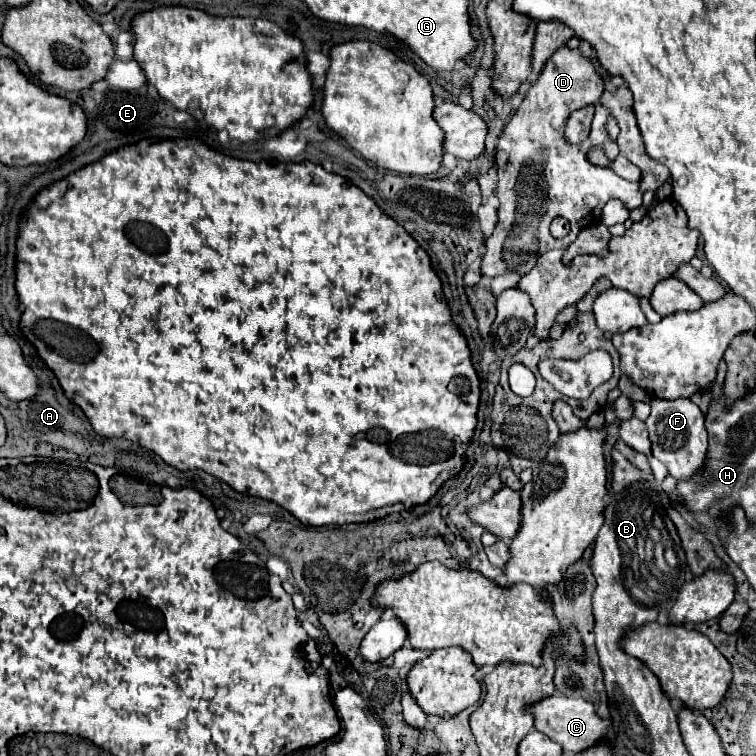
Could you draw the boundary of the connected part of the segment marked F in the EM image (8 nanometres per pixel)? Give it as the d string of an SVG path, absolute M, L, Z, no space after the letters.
M654 399L650 405L652 413L646 419L646 427L652 441L652 455L668 467L668 473L674 479L688 481L706 463L708 433L704 427L704 415L690 399L674 399L674 401Z

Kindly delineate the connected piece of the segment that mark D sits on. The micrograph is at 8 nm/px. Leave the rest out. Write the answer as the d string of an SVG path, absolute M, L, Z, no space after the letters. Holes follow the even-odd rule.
M560 47L546 63L538 79L530 85L522 105L514 111L512 119L504 127L498 147L498 187L496 197L500 199L498 223L494 233L486 239L486 253L482 259L482 273L486 277L504 275L516 271L518 275L528 273L538 255L550 249L566 249L578 233L600 221L604 205L616 197L626 203L628 209L642 205L640 185L618 177L610 167L596 167L586 159L586 153L594 145L602 145L610 161L618 157L618 145L610 141L606 123L610 111L598 101L604 91L604 81L592 67L592 63L582 57L578 49ZM596 103L594 127L590 137L582 143L568 143L564 137L564 125L574 109ZM528 161L544 163L542 171L524 171ZM556 217L568 217L572 229L566 237L554 239L550 235L550 223Z

